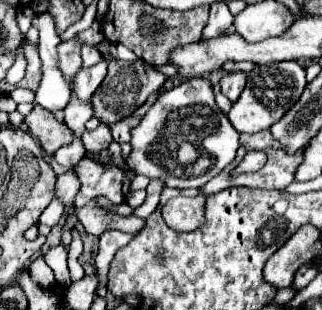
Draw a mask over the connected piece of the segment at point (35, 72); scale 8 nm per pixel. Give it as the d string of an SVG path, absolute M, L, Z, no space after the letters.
M27 43L25 45L25 57L27 57L27 73L25 73L25 79L17 87L27 87L27 89L35 91L41 83L41 59L37 53L37 45Z

